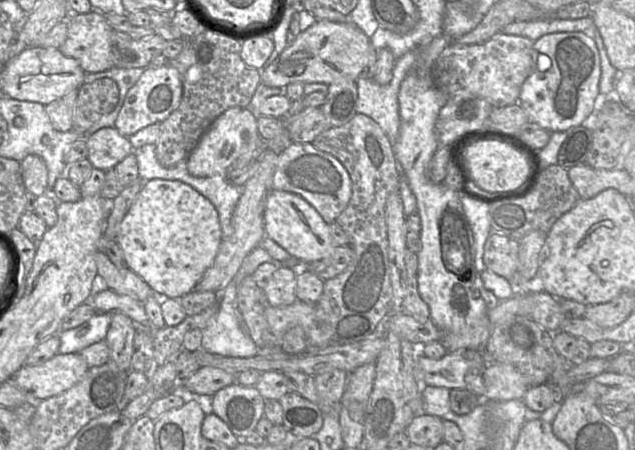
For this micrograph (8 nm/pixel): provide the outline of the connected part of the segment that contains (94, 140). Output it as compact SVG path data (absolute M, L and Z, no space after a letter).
M105 127L86 138L88 159L93 167L103 171L114 169L133 152L130 140L113 127Z

